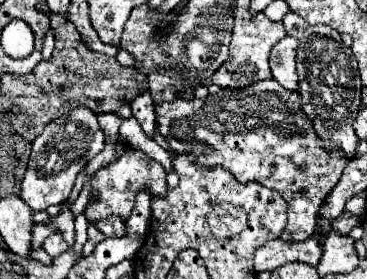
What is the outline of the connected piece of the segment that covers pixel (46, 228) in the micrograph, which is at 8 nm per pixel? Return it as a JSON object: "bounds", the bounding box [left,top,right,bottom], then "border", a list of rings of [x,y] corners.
{"bounds":[31,220,55,248],"border":[[[51,220],[45,222],[45,224],[35,224],[35,226],[33,226],[33,240],[31,240],[31,248],[41,248],[43,240],[45,240],[47,236],[51,236],[53,232],[55,232],[55,224],[51,224]]]}

